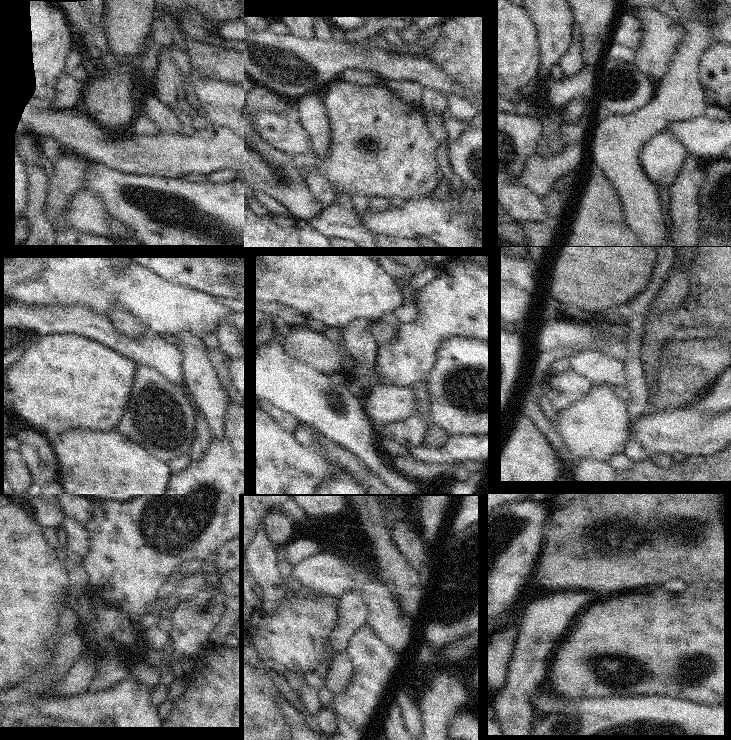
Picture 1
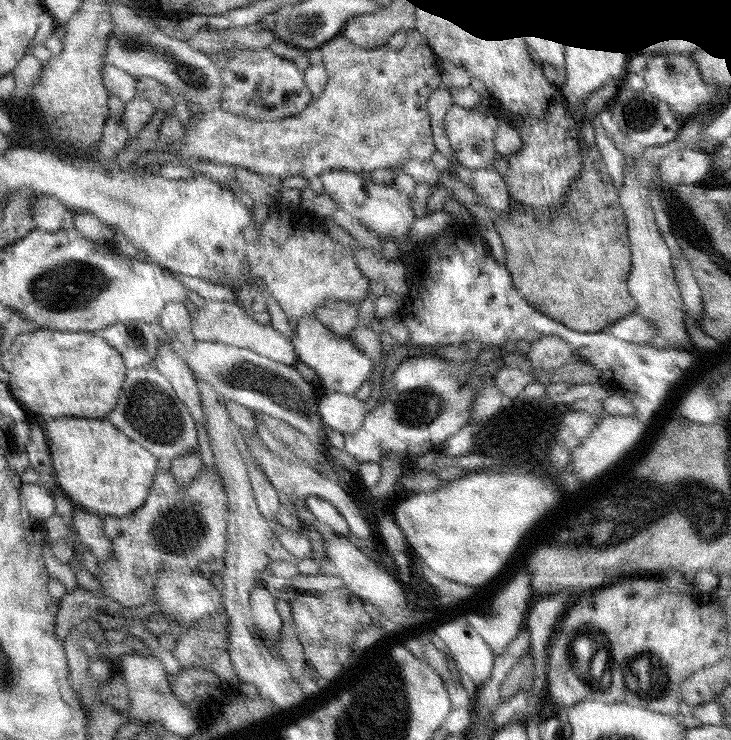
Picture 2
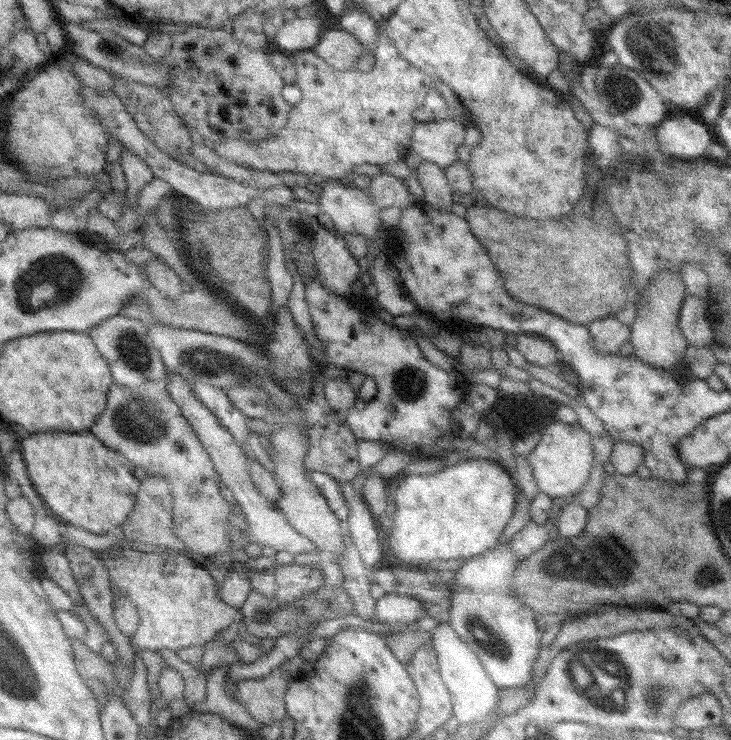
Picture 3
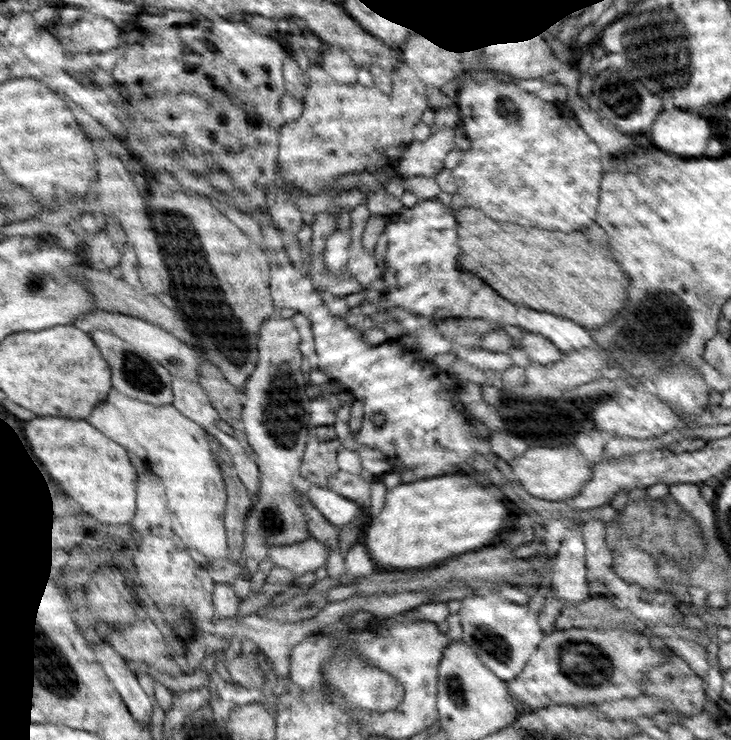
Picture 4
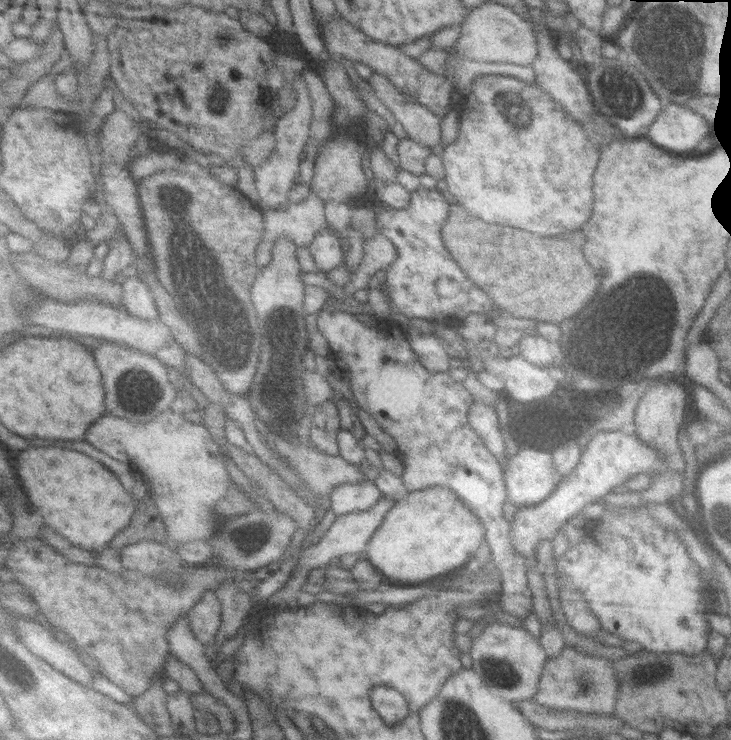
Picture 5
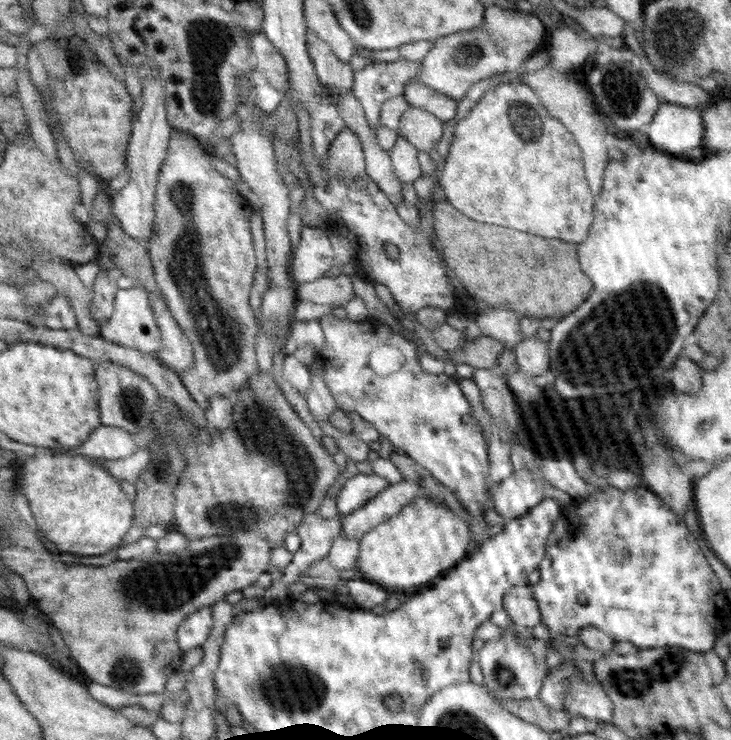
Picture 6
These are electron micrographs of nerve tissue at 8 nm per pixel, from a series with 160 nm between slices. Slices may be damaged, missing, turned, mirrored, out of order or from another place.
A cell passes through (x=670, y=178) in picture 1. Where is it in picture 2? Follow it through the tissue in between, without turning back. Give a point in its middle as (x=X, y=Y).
(x=682, y=167)

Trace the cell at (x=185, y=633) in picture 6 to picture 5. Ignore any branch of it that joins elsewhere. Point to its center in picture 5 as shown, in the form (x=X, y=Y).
(x=207, y=617)

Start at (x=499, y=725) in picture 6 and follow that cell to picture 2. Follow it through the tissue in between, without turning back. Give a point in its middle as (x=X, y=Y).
(x=471, y=652)

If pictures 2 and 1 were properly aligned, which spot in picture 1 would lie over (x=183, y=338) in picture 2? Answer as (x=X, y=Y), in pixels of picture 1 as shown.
(x=191, y=345)

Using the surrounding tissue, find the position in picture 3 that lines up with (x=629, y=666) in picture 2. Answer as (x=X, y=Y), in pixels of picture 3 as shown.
(x=651, y=684)

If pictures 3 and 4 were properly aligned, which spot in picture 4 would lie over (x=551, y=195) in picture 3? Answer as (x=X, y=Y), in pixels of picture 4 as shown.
(x=555, y=199)

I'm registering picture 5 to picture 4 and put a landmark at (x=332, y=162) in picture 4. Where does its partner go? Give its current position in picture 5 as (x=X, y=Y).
(x=326, y=147)

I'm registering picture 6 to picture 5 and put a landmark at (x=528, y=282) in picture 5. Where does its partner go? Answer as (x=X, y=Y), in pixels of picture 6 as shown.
(x=528, y=282)

